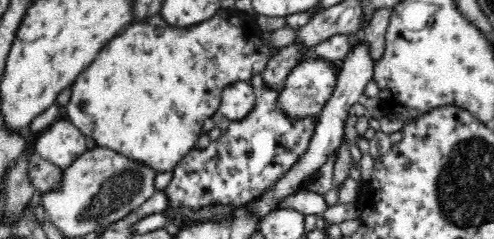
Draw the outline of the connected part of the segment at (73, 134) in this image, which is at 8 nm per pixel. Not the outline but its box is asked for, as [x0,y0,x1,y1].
[34,121,87,170]

